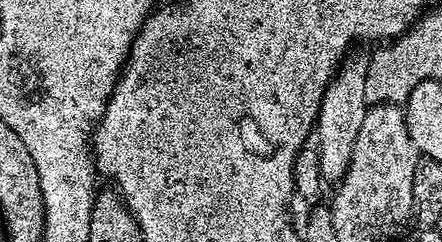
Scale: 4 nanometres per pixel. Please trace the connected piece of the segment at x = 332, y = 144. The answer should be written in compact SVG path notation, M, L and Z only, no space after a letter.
M349 54L340 64L336 78L328 86L327 93L320 105L320 113L315 125L319 135L318 150L320 152L321 180L339 181L348 172L348 166L354 153L354 143L358 141L358 133L362 129L362 121L366 121L366 113L370 104L366 99L366 83L369 80L370 64L364 55Z

